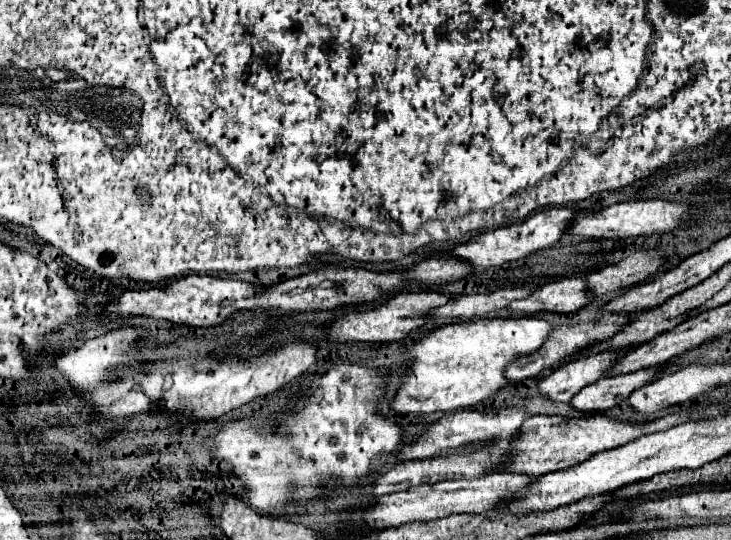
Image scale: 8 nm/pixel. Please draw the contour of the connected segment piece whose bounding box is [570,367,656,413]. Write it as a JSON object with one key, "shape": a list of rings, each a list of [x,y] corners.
{"shape":[[[642,369],[638,373],[628,375],[616,375],[616,377],[602,377],[584,389],[580,389],[572,399],[570,407],[578,413],[594,413],[594,411],[606,411],[616,405],[626,403],[628,395],[634,389],[640,389],[656,379],[656,369]]]}

